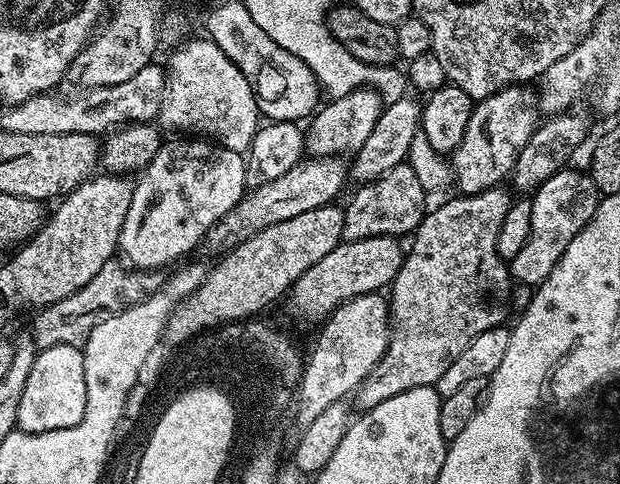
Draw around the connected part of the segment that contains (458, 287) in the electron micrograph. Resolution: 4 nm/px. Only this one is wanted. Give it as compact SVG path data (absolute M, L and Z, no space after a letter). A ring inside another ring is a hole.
M498 187L482 193L456 195L438 209L430 208L418 223L411 237L413 246L408 246L405 261L391 286L393 295L388 300L391 328L387 351L355 390L358 410L379 407L379 403L395 399L395 395L415 387L436 386L439 375L455 363L455 358L467 348L471 339L475 339L475 335L483 335L483 331L506 324L505 316L511 313L511 269L497 250L497 236L509 213L510 190L506 189Z

